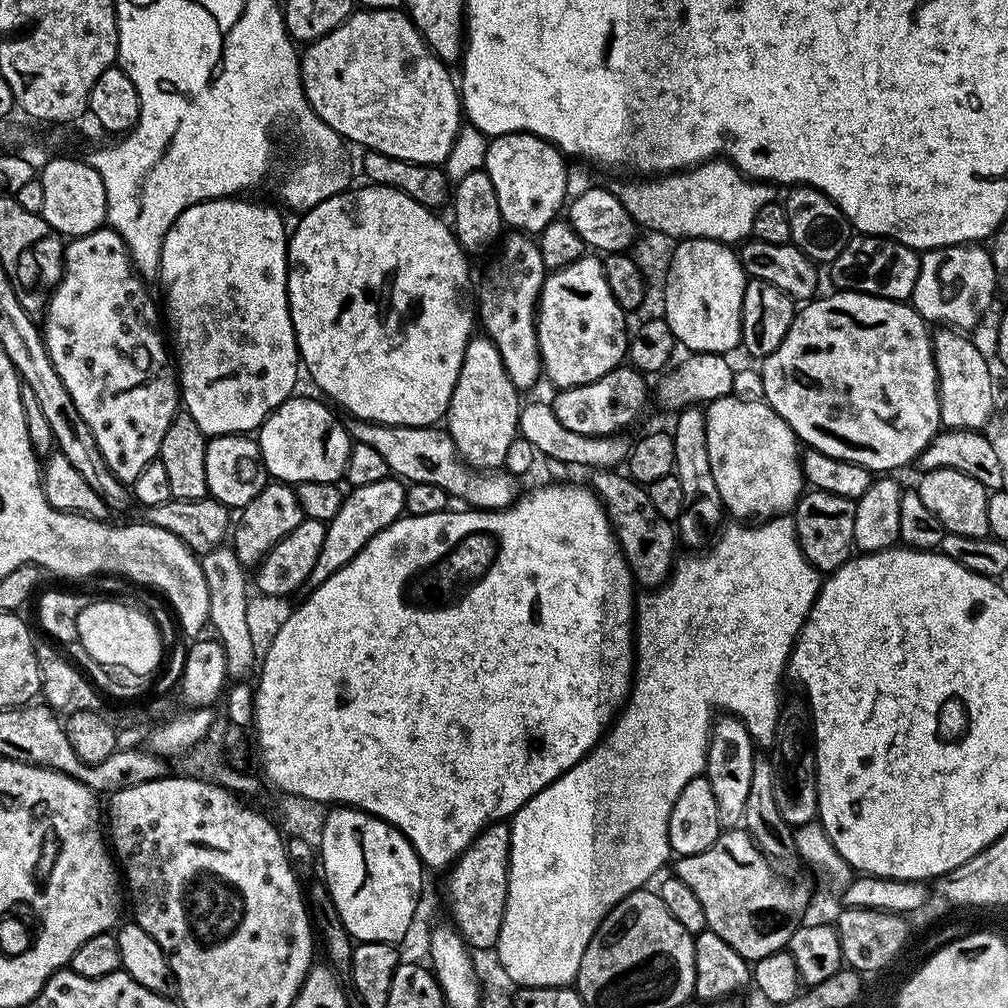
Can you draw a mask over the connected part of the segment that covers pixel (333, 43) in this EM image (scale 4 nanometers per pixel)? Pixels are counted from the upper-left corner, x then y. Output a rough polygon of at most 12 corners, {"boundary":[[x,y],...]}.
{"boundary":[[353,11],[300,56],[345,141],[443,165],[458,84],[407,11]]}

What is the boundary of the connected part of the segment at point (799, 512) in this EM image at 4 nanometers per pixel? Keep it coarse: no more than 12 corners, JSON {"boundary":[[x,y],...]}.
{"boundary":[[808,490],[796,537],[817,572],[854,552],[855,499]]}

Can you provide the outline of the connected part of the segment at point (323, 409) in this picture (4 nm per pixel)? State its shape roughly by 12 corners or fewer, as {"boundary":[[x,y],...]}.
{"boundary":[[293,395],[258,429],[269,477],[337,482],[353,439]]}

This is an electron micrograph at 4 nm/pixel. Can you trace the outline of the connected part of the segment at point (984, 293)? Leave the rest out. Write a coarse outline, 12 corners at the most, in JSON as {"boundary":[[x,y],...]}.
{"boundary":[[975,243],[921,255],[910,303],[968,330],[987,314],[996,267]]}

